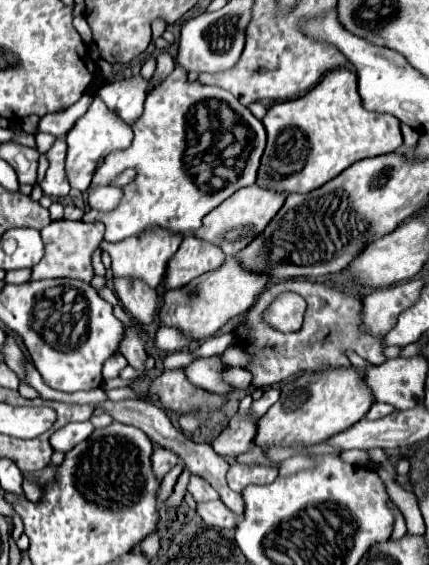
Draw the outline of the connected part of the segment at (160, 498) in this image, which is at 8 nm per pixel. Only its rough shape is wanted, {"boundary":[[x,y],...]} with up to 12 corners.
{"boundary":[[183,464],[177,466],[163,478],[157,504],[163,502],[173,494]]}

